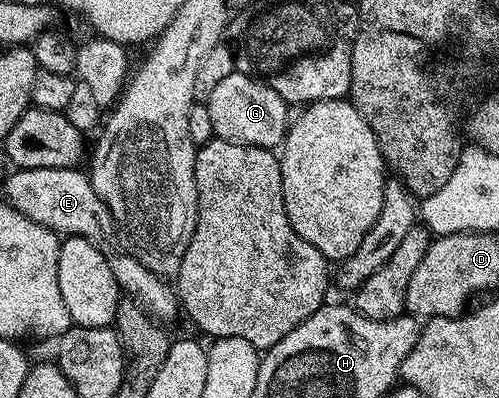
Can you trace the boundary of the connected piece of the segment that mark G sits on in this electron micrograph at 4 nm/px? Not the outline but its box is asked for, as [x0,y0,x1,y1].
[206,72,290,150]

